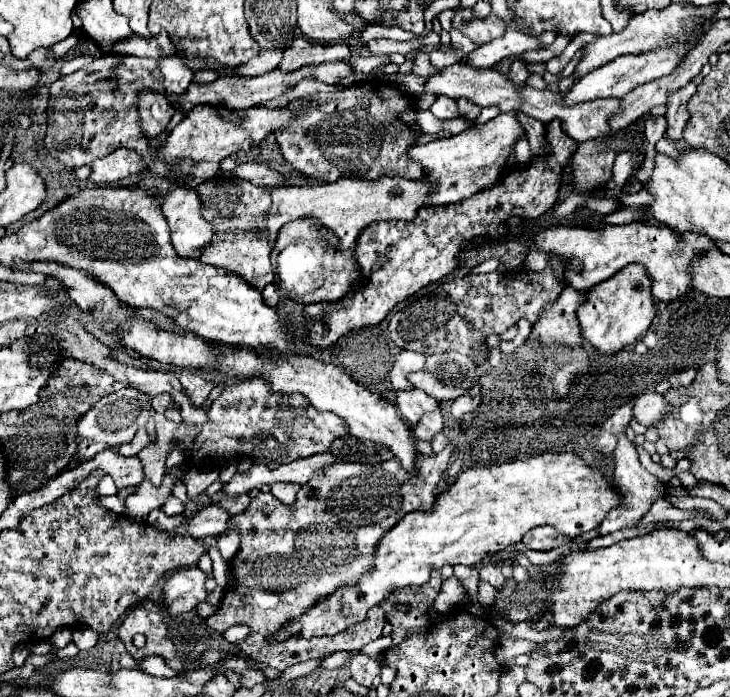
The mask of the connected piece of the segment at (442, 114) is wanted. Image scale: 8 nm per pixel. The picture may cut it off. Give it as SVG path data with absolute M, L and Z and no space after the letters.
M437 96L435 104L431 106L431 112L439 118L439 120L449 120L449 118L459 118L459 110L457 110L457 102L449 100L449 96Z

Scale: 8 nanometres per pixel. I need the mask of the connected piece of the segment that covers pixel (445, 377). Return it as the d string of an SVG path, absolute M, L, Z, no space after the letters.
M459 352L427 356L421 372L411 372L409 382L425 390L439 402L449 402L463 396L477 382L477 366Z

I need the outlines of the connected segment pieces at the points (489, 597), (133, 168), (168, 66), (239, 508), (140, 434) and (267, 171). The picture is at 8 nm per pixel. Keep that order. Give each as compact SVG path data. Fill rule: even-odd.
M479 579L478 588L479 602L481 602L483 606L491 606L491 604L493 604L493 598L495 598L495 592L497 592L497 590L495 590L491 584L483 582L482 579Z
M119 148L115 152L111 152L109 156L95 160L91 164L93 174L91 180L95 184L113 184L129 174L137 174L145 170L145 162L141 160L141 156L133 150L127 148Z
M159 60L161 72L165 76L165 92L171 96L181 96L193 82L193 72L181 64L181 60Z
M243 494L236 498L228 498L223 502L220 502L218 505L220 507L229 508L229 514L241 514L249 504L251 504L251 497L248 494Z
M139 428L137 430L137 434L135 434L135 438L131 440L131 444L125 444L125 446L119 446L117 450L121 452L121 454L125 454L125 456L135 456L135 454L139 454L143 448L147 448L151 444L151 440L149 440L149 436L147 436L147 432L145 432L145 428Z
M239 164L235 170L233 170L235 176L241 176L243 180L249 180L257 186L281 186L285 182L283 176L279 176L277 172L273 172L271 168L263 166L263 164Z

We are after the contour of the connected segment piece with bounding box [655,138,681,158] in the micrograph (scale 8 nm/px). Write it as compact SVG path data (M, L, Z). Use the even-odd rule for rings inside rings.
M662 138L661 140L659 140L656 145L655 148L657 150L657 152L661 152L661 153L665 153L668 156L671 157L677 157L679 156L679 154L681 153L673 144L673 142L668 139L668 138Z

